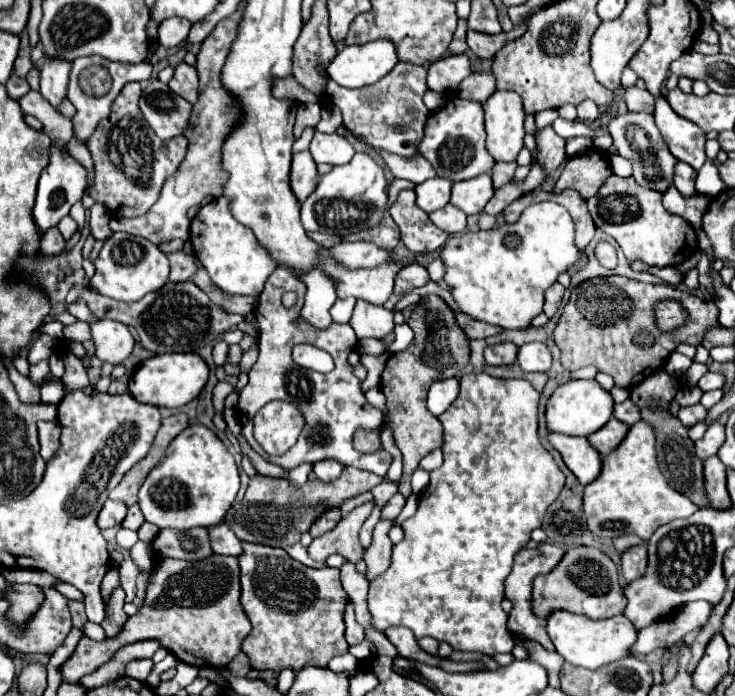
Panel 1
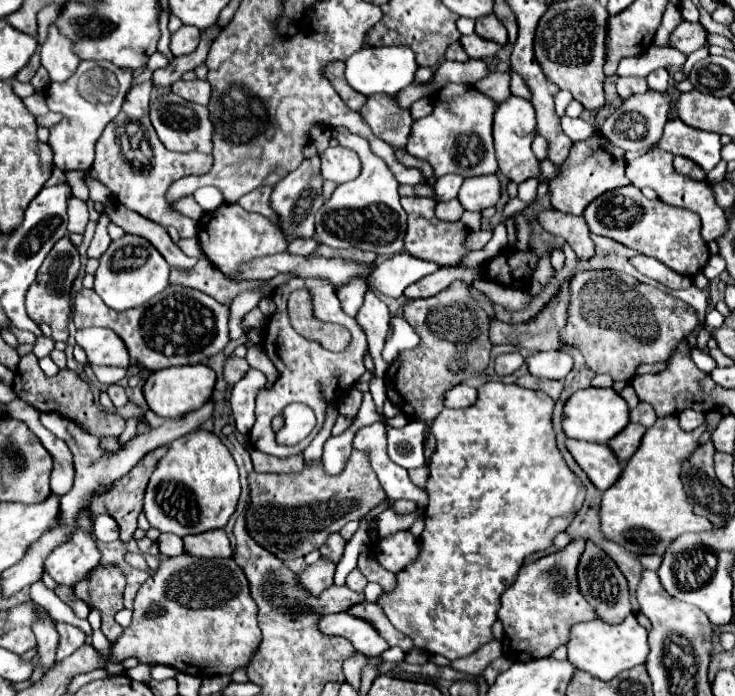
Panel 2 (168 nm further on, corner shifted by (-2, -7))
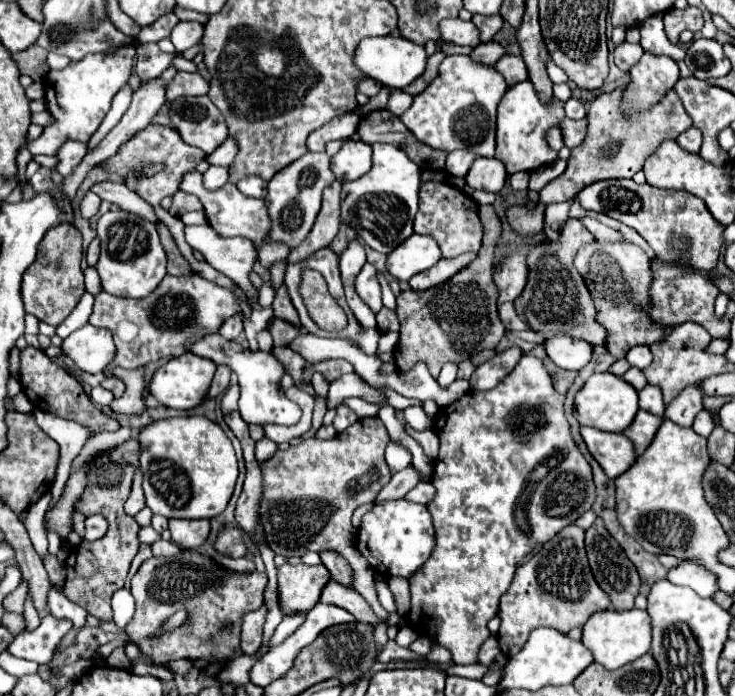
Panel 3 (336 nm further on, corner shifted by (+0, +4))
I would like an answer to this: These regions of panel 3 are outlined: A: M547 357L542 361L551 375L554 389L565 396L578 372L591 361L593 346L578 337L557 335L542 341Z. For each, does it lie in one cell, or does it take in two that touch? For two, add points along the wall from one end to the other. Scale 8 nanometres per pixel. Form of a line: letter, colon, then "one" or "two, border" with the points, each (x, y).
A: two, border (547, 355), (561, 368), (577, 372)

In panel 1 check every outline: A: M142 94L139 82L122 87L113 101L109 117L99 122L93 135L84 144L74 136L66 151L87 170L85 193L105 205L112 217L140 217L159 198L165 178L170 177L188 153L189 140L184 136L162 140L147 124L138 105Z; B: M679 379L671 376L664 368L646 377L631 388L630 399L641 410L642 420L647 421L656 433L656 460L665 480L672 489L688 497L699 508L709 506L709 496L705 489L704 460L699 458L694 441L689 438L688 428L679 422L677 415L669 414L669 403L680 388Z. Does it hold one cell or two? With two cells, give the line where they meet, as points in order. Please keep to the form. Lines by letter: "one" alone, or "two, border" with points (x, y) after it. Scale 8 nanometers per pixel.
A: two, border (86, 144), (94, 169), (93, 182), (89, 186), (87, 193)
B: one

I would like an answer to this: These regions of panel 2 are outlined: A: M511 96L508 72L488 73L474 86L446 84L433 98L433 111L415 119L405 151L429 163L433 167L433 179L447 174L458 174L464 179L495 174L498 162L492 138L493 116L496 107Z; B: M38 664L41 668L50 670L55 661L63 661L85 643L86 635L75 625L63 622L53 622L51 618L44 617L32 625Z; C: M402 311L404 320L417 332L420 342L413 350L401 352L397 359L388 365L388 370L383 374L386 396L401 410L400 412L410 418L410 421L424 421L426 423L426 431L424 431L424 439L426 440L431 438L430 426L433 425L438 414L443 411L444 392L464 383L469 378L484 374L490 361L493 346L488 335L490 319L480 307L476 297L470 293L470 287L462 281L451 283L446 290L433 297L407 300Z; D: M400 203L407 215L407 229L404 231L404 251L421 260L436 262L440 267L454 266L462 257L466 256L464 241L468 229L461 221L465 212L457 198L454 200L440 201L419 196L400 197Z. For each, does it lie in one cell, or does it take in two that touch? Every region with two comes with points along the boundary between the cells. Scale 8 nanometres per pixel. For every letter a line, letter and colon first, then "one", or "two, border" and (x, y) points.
A: two, border (473, 87), (484, 95), (489, 96), (498, 104)
B: two, border (55, 622), (55, 629), (59, 637), (55, 651), (56, 660)
C: one
D: two, border (436, 203), (434, 213), (439, 219), (448, 222), (460, 221)

